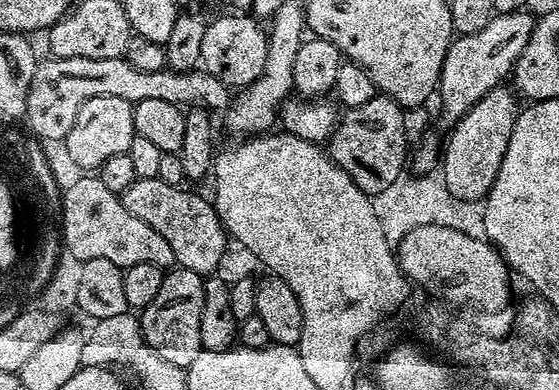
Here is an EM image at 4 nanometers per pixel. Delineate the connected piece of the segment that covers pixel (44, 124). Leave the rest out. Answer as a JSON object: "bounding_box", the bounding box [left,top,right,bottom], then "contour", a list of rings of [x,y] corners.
{"bounding_box":[25,56,231,140],"contour":[[[49,56],[46,59],[46,62],[44,59],[37,63],[25,109],[25,118],[33,121],[32,133],[41,140],[65,139],[67,132],[71,132],[71,124],[75,124],[77,109],[95,96],[119,96],[119,100],[131,103],[167,100],[182,108],[200,104],[210,112],[224,112],[231,101],[230,87],[201,68],[187,72],[175,72],[168,68],[159,72],[139,72],[139,68],[131,65],[125,57],[83,60],[83,56],[75,56],[75,60],[63,60]]]}

